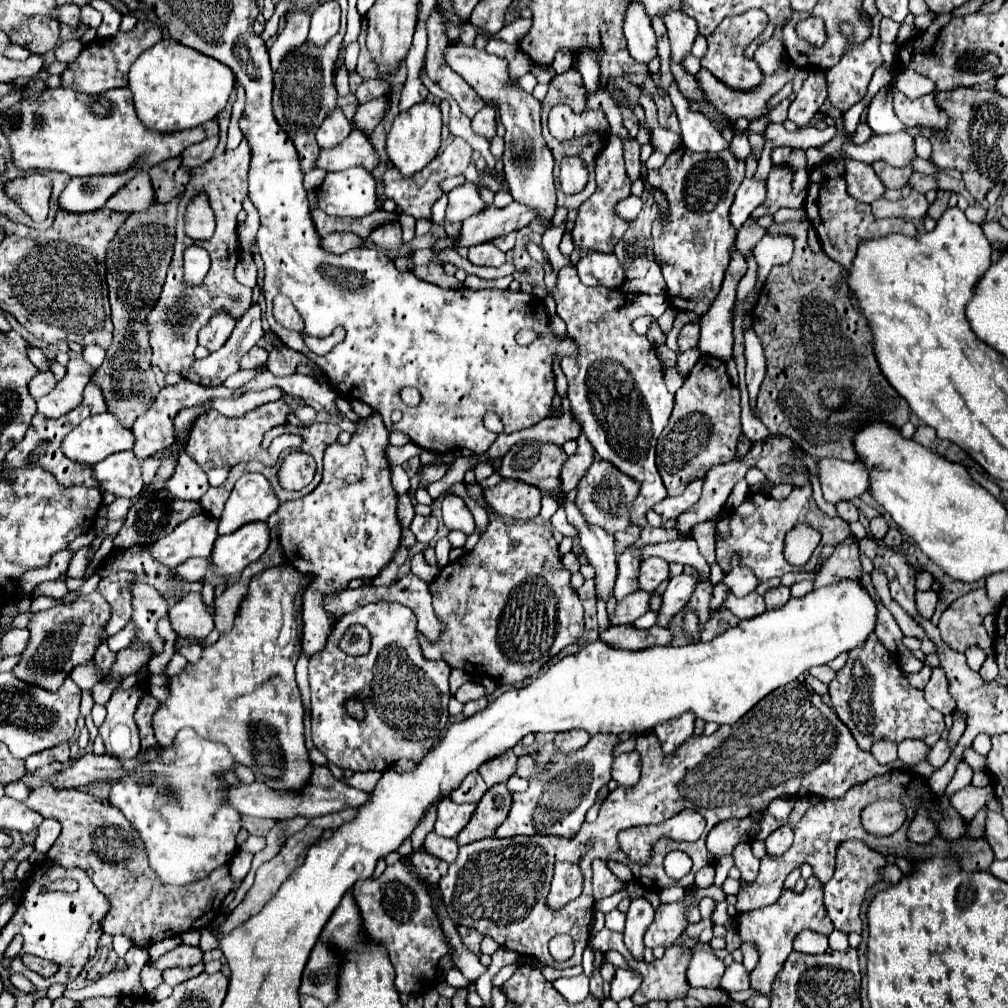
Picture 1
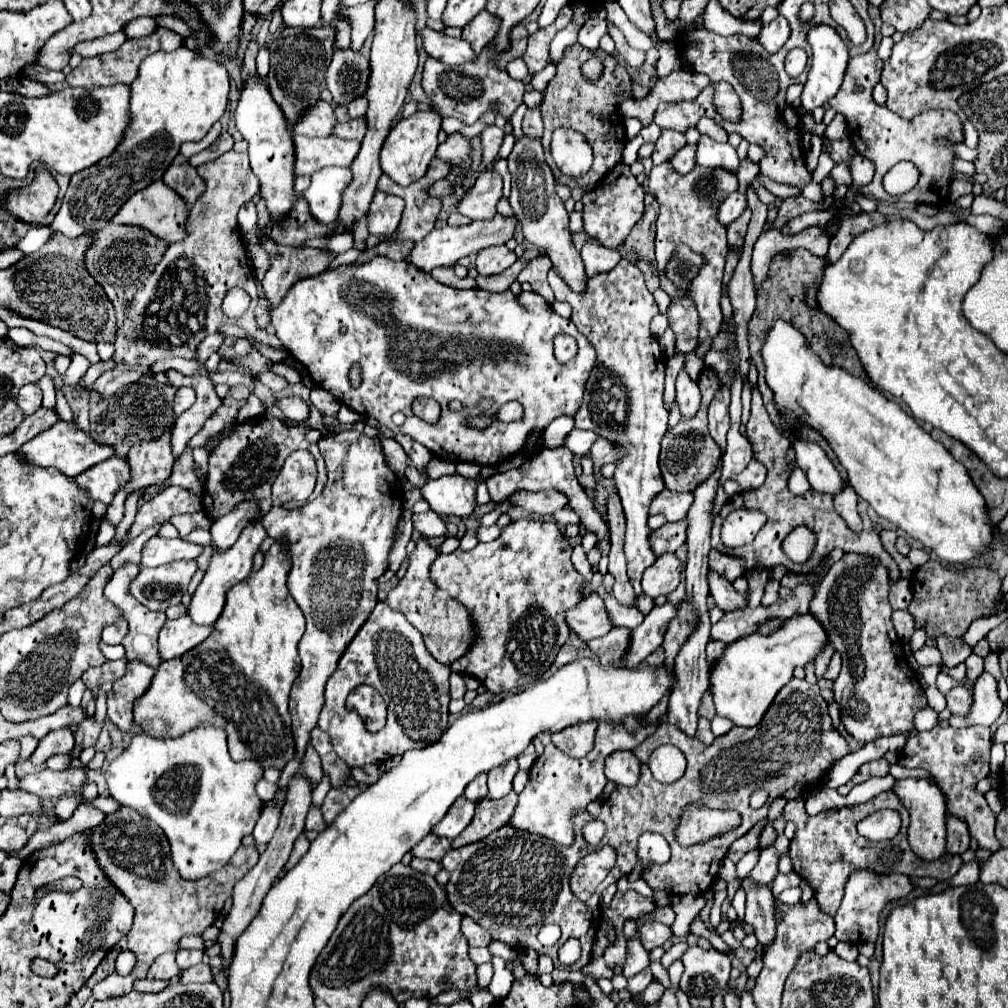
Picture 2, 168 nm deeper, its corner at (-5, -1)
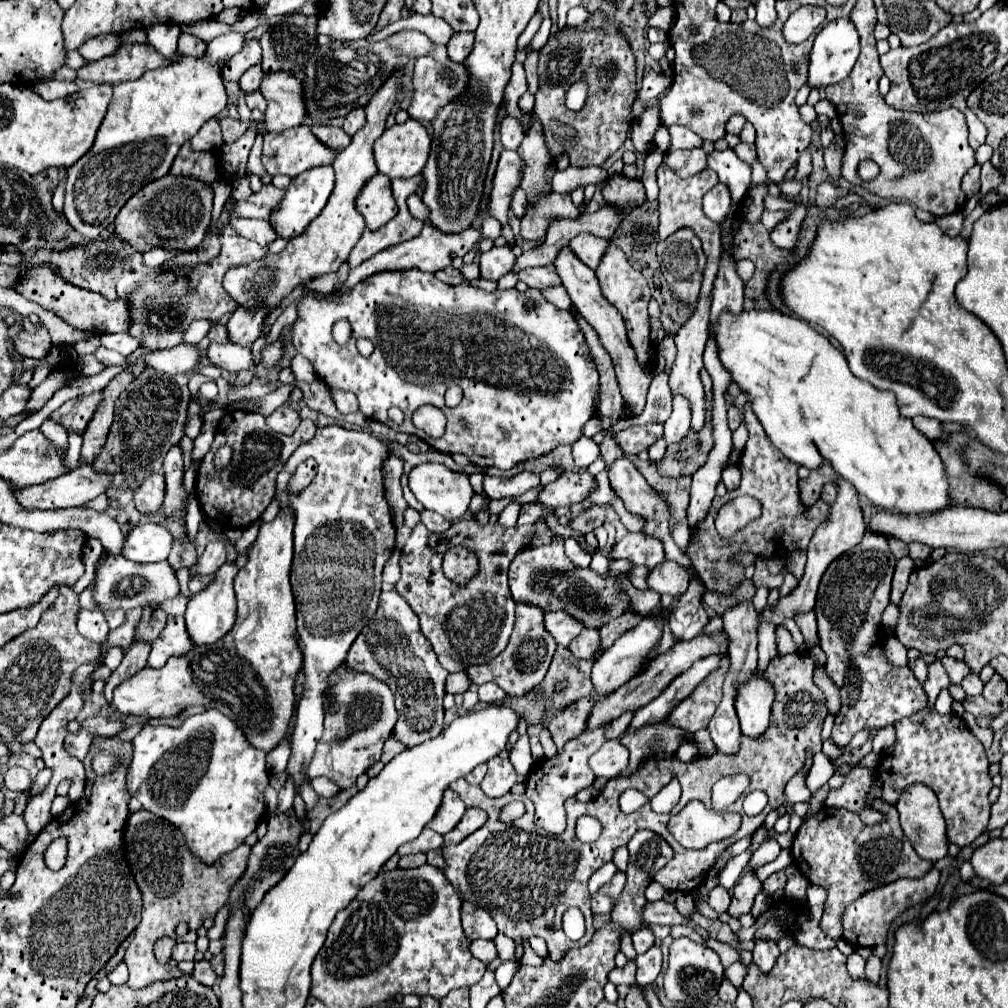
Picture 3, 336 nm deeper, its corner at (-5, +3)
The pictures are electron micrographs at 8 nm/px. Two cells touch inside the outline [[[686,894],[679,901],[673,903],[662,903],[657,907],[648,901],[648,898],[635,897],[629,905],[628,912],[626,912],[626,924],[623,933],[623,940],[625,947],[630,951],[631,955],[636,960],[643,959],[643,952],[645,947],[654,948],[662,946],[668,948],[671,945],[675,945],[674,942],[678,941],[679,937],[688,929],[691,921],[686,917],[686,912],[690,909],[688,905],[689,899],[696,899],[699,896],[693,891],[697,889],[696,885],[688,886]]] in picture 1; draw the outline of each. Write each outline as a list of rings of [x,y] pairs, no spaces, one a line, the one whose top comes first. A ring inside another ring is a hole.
[[[696,885],[688,886],[686,894],[679,901],[673,903],[662,903],[655,908],[654,920],[648,926],[644,934],[645,947],[654,948],[662,946],[668,948],[675,945],[679,937],[688,929],[691,921],[686,917],[686,912],[690,909],[689,899],[696,899],[699,896],[693,891]]]
[[[635,897],[629,905],[626,912],[626,924],[623,933],[625,947],[630,951],[636,960],[643,959],[645,944],[643,941],[644,934],[648,926],[652,924],[655,916],[655,908],[648,901],[648,898]]]

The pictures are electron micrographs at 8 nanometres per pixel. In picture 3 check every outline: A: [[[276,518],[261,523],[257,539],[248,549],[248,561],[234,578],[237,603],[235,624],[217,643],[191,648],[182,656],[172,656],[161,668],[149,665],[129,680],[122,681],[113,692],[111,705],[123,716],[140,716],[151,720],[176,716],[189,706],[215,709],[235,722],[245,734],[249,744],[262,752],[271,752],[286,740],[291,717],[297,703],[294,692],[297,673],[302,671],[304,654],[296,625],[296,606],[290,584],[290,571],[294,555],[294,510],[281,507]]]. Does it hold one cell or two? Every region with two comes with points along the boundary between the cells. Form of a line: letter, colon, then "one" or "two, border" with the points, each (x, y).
A: one

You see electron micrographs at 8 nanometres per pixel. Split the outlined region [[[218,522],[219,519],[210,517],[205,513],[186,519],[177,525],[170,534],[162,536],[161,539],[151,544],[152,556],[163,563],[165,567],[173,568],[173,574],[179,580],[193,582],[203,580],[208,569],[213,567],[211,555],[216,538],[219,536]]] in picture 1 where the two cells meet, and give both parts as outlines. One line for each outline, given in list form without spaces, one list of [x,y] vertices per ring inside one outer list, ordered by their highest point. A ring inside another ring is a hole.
[[[205,513],[186,519],[170,534],[151,544],[152,556],[170,568],[191,558],[211,558],[219,536],[218,522],[219,519]]]
[[[191,558],[187,562],[182,563],[178,567],[173,568],[173,574],[179,580],[198,581],[203,580],[204,575],[210,567],[213,567],[211,558]]]

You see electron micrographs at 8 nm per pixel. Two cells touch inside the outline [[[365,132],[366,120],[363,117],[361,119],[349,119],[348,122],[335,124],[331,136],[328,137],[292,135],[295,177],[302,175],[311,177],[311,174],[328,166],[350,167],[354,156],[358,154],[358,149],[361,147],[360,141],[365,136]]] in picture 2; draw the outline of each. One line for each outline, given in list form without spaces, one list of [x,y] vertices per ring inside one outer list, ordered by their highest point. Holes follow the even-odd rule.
[[[363,117],[361,119],[349,119],[348,122],[335,124],[331,136],[344,140],[362,141],[362,137],[365,136],[365,132],[366,120]]]
[[[292,135],[294,147],[294,175],[311,177],[328,166],[350,167],[361,147],[360,141],[334,136],[310,137]]]

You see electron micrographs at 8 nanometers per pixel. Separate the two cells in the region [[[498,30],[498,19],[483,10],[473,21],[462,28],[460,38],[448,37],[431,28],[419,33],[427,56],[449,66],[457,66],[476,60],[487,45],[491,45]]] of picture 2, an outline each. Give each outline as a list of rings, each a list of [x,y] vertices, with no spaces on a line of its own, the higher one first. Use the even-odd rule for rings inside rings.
[[[483,10],[473,21],[462,28],[460,38],[469,43],[474,55],[478,57],[487,45],[491,45],[494,33],[498,30],[498,19]]]
[[[423,28],[419,33],[423,50],[427,56],[449,66],[457,66],[476,60],[469,43],[462,38],[448,37],[431,28]]]

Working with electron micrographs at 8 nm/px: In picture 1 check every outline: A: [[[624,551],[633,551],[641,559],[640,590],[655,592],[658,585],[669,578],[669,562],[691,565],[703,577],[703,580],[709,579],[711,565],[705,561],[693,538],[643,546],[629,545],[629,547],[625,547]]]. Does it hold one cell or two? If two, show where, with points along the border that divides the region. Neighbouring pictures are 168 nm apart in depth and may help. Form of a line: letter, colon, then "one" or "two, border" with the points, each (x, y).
A: two, border (641, 560), (648, 556), (660, 556), (668, 562)

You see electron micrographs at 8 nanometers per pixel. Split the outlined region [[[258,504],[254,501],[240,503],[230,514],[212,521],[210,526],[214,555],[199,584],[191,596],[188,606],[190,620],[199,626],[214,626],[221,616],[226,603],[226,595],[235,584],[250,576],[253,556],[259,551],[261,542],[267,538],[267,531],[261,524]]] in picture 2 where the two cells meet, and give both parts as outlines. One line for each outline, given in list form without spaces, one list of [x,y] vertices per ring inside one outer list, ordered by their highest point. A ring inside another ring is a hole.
[[[254,501],[240,503],[230,514],[212,521],[210,526],[214,554],[231,548],[239,539],[241,531],[250,522],[260,521],[258,504]]]
[[[261,521],[250,522],[241,531],[239,539],[231,548],[217,552],[211,558],[208,568],[195,594],[191,596],[188,606],[190,620],[199,626],[214,626],[221,616],[226,603],[226,595],[235,584],[245,581],[250,576],[253,566],[253,556],[259,551],[261,542],[267,538],[267,531]]]

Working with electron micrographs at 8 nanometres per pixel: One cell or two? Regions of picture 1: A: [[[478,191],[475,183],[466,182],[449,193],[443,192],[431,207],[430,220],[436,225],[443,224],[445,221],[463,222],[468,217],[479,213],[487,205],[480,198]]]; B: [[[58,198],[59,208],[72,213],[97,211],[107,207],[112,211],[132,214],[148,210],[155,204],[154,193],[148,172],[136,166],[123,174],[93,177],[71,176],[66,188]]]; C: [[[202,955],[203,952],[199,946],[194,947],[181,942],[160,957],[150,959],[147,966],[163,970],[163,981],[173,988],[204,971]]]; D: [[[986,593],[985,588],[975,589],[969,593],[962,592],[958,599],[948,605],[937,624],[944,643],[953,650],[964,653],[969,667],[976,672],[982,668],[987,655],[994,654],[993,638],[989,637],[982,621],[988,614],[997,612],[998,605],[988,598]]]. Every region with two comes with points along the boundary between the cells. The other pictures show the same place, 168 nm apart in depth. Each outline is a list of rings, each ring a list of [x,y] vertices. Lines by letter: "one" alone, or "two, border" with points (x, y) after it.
A: two, border (447, 193), (447, 204), (444, 211), (445, 220)
B: two, border (140, 171), (113, 194), (104, 204), (105, 206)
C: two, border (202, 962), (200, 961), (187, 967), (174, 966), (163, 970)
D: two, border (963, 652), (971, 645), (977, 645), (987, 654)

